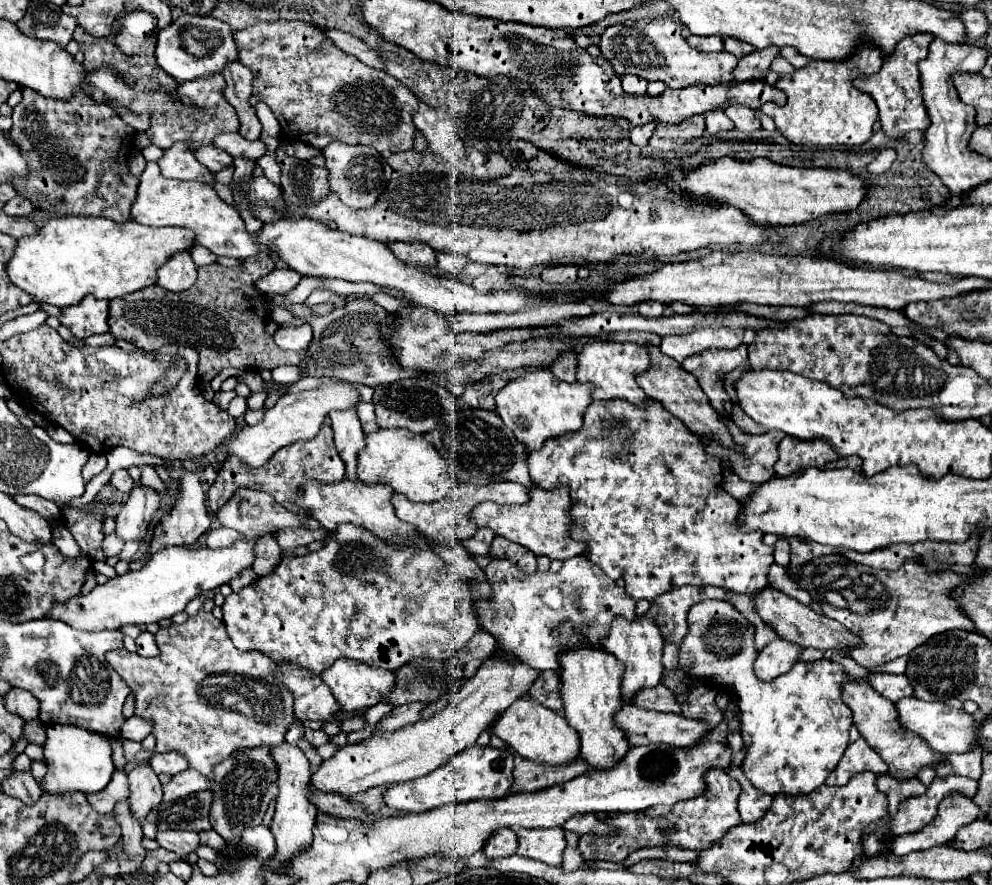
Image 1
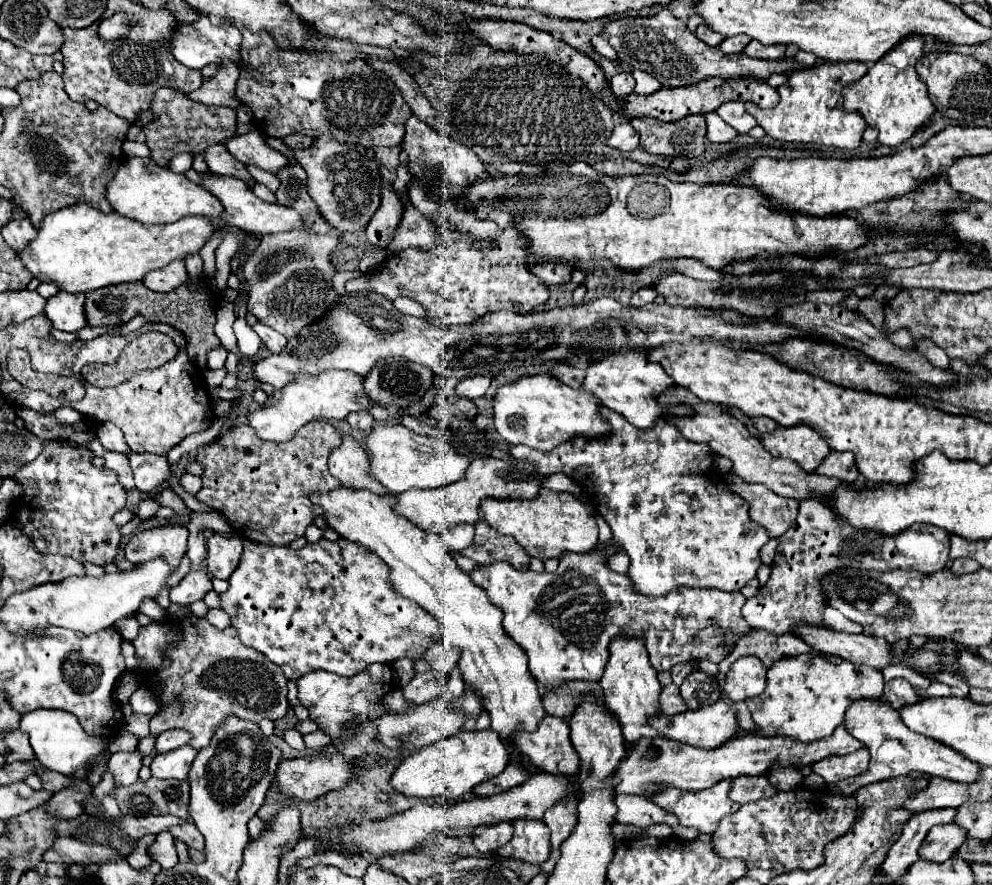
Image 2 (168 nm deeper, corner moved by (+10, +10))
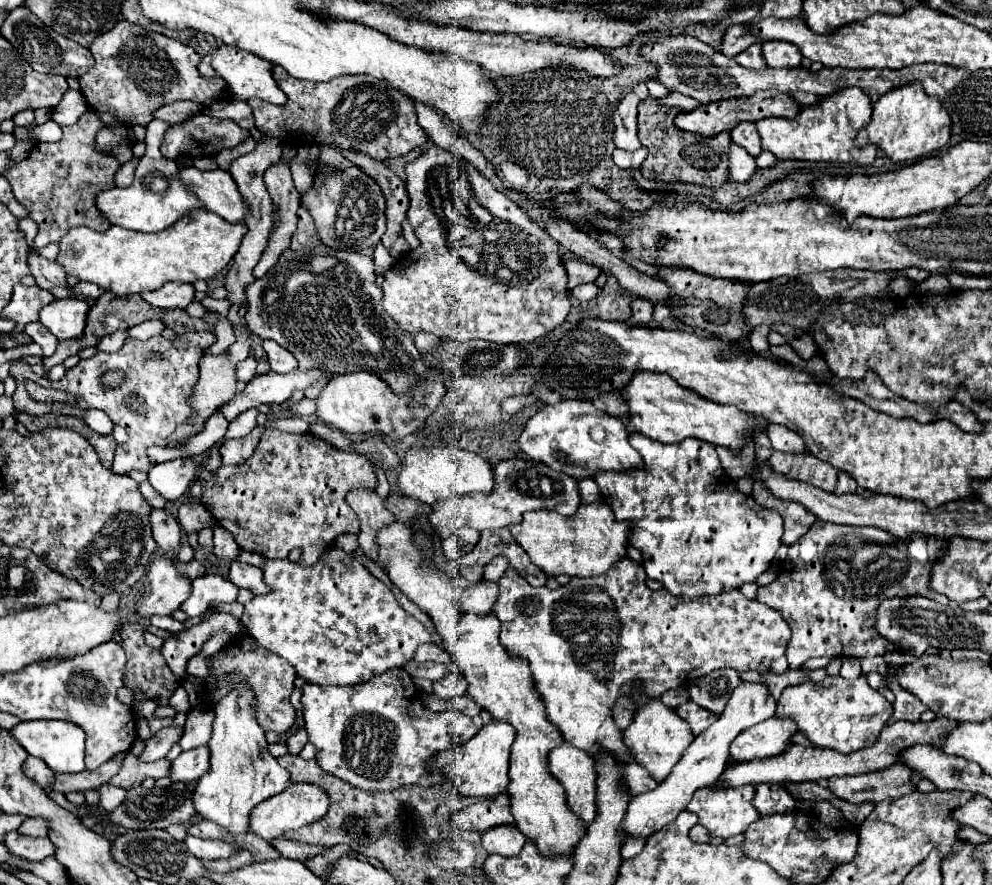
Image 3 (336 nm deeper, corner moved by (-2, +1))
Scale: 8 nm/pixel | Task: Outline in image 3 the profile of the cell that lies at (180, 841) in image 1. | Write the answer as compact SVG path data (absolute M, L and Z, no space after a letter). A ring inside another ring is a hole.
M187 836L185 844L189 852L201 860L221 860L233 856L233 848L227 842L217 842L217 840L201 840L195 836Z

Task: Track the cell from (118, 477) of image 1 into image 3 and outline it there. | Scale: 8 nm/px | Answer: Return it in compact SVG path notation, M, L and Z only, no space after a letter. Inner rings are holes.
M141 482L139 484L139 488L141 488L141 494L145 496L145 500L153 506L153 508L165 508L165 504L167 504L167 500L149 484L149 482Z

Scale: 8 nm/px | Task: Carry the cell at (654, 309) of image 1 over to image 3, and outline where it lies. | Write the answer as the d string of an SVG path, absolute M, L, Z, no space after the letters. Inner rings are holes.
M635 298L631 302L631 312L633 312L633 320L637 324L651 324L651 314L653 314L653 304L649 300L643 298Z

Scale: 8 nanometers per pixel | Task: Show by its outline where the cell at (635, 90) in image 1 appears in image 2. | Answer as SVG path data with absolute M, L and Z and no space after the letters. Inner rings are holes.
M625 71L615 73L609 83L611 83L611 89L613 89L615 97L619 97L619 99L625 99L625 97L635 89L635 79L633 79L633 75L631 75L631 73L625 73Z

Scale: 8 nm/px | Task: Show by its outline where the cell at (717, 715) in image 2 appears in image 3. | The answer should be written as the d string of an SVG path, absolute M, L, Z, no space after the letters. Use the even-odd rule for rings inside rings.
M773 716L749 730L743 730L731 744L731 758L749 762L783 754L791 746L791 738L795 732L799 730L793 720Z

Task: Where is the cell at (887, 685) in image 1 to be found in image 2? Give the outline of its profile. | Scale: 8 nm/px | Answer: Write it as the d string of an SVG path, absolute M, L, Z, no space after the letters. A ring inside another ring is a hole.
M894 678L885 683L883 699L887 699L895 709L901 709L901 705L907 705L907 703L919 701L913 686L902 678Z

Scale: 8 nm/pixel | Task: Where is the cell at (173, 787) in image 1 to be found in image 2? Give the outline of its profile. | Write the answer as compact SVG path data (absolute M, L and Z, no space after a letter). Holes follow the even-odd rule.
M189 745L173 749L165 755L155 755L151 763L151 775L157 779L187 779L195 755L197 751Z

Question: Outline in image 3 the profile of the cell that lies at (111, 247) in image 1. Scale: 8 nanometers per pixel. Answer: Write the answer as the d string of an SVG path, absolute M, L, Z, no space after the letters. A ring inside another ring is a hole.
M199 208L177 220L169 226L169 230L155 234L143 234L117 226L111 226L105 232L95 232L85 226L73 228L61 240L57 260L63 264L67 274L77 276L79 280L95 282L113 294L129 296L145 290L157 290L163 282L193 284L197 280L213 278L237 254L245 232L245 222L229 224L221 216Z

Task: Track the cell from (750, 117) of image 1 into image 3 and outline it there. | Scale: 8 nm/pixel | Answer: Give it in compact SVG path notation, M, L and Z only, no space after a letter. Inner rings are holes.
M741 122L741 126L735 126L731 130L731 138L737 146L745 148L747 154L757 158L761 154L761 144L759 144L759 134L753 122Z

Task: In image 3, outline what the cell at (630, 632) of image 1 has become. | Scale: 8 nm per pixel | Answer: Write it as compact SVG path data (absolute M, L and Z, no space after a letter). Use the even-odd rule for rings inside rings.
M635 690L631 700L635 700L641 708L637 710L633 724L625 730L625 744L633 750L637 762L641 762L641 766L645 766L653 774L653 778L661 782L677 764L677 760L681 758L681 754L693 742L695 736L691 734L689 724L681 720L673 708L661 704L659 698L645 698L641 690Z

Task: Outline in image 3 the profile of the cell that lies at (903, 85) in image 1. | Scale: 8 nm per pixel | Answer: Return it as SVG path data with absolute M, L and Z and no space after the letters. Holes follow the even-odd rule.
M917 82L913 86L901 86L901 90L891 90L873 104L871 124L861 130L855 138L855 146L875 144L885 152L891 162L917 160L929 152L943 148L951 136L951 118L947 110L929 98Z

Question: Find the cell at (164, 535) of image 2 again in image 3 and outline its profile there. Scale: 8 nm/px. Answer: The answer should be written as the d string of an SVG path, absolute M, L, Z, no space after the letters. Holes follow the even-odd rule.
M155 558L149 566L145 588L135 602L135 612L141 618L153 614L171 616L191 594L191 580L183 578L171 558Z

